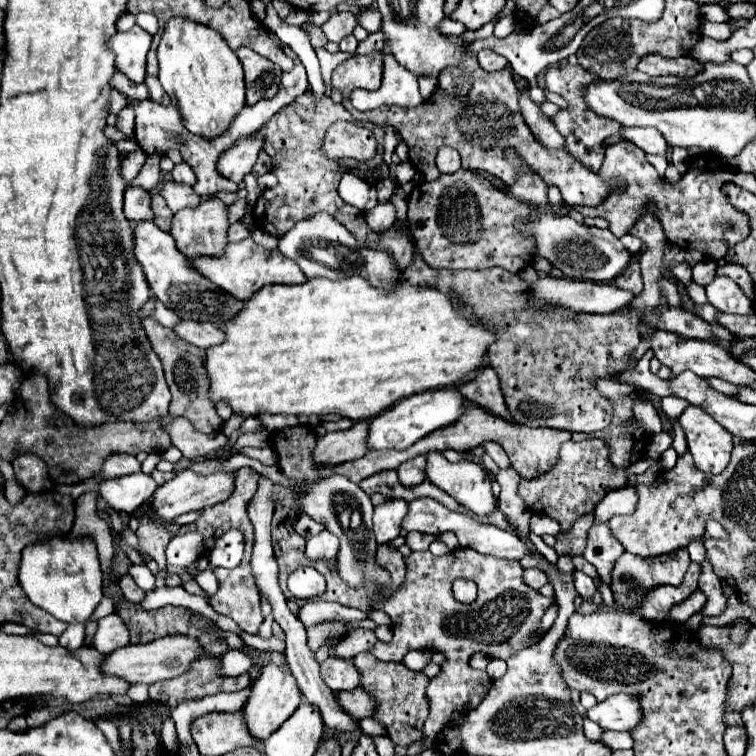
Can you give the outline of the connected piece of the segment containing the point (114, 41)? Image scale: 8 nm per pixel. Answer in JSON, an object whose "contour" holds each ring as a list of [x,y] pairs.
{"contour":[[[135,25],[127,33],[115,33],[109,41],[117,55],[117,71],[125,73],[131,81],[145,81],[145,57],[151,47],[151,35]]]}

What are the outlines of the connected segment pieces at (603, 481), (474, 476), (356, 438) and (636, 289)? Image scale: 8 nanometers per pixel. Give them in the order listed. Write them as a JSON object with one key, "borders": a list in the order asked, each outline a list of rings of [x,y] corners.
{"borders":[[[[587,439],[581,443],[565,443],[559,453],[559,463],[539,479],[523,479],[519,485],[519,495],[533,513],[543,513],[555,519],[561,529],[569,529],[583,513],[593,511],[593,507],[605,497],[609,489],[625,487],[627,477],[609,461],[609,447],[603,439]]],[[[433,451],[427,455],[427,477],[439,489],[443,489],[447,495],[451,495],[461,507],[465,507],[467,511],[471,511],[479,517],[489,517],[497,509],[497,499],[491,491],[491,477],[481,465],[477,465],[473,461],[451,463],[439,451]]],[[[357,421],[351,429],[325,433],[317,439],[317,447],[313,451],[313,459],[325,465],[339,465],[357,457],[363,457],[369,447],[365,447],[365,439],[369,433],[369,421]]],[[[633,261],[629,263],[629,267],[625,267],[625,271],[621,271],[621,275],[617,275],[615,285],[627,291],[633,291],[635,295],[639,295],[643,291],[643,279],[641,279],[641,269],[639,263]]]]}

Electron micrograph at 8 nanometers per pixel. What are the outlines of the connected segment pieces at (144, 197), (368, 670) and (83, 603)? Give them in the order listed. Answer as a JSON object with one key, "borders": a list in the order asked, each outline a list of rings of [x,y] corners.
{"borders":[[[[129,185],[125,189],[125,217],[133,223],[153,221],[155,213],[151,209],[151,191]]],[[[359,653],[355,659],[353,659],[357,671],[361,673],[361,687],[379,701],[377,705],[377,711],[375,711],[375,719],[379,719],[383,725],[387,725],[389,729],[389,737],[395,745],[401,745],[401,747],[409,747],[413,745],[415,741],[419,741],[423,737],[423,723],[429,715],[429,703],[427,703],[427,685],[429,685],[429,677],[423,675],[423,673],[417,673],[417,671],[411,671],[409,667],[405,667],[405,663],[385,663],[385,661],[379,661],[375,659],[371,653]]],[[[51,539],[25,547],[19,583],[29,601],[65,623],[87,623],[103,597],[99,557],[91,539]]]]}

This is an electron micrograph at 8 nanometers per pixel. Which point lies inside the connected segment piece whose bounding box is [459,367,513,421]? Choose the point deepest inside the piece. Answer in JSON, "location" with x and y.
{"location":[484,391]}

